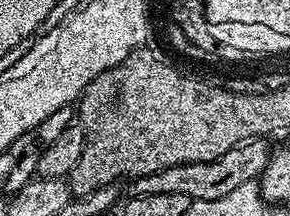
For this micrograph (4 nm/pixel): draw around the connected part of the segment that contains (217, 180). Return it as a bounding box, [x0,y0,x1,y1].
[132,138,272,200]

